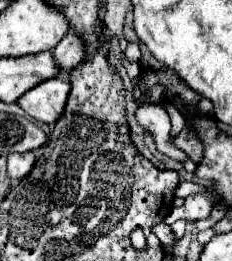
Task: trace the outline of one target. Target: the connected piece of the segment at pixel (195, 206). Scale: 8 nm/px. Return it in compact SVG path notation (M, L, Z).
M193 194L193 196L185 198L185 204L181 208L171 210L171 214L165 218L165 222L173 224L179 218L185 218L185 220L191 220L191 222L201 220L201 218L209 216L211 208L213 208L213 204L209 200L205 200L201 194Z

